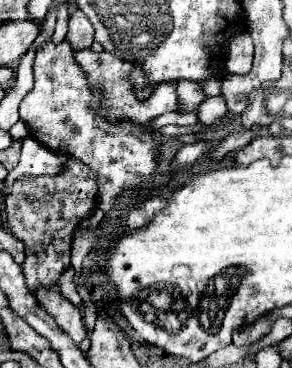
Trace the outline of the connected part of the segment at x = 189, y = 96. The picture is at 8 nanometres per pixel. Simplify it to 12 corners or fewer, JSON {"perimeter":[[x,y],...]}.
{"perimeter":[[177,82],[185,112],[205,100],[201,84]]}

